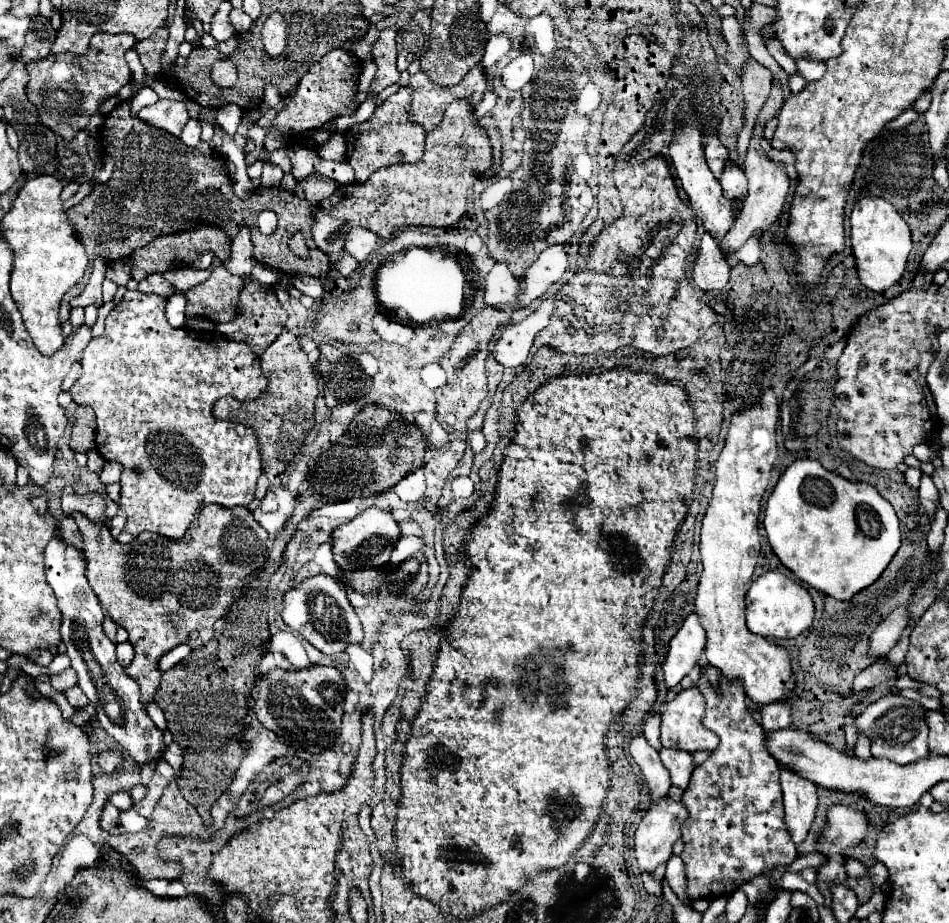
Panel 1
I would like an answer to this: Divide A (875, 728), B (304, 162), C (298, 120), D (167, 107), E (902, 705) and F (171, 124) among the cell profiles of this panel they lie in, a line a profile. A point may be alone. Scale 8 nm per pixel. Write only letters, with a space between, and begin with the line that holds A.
A E
B
C
D F

